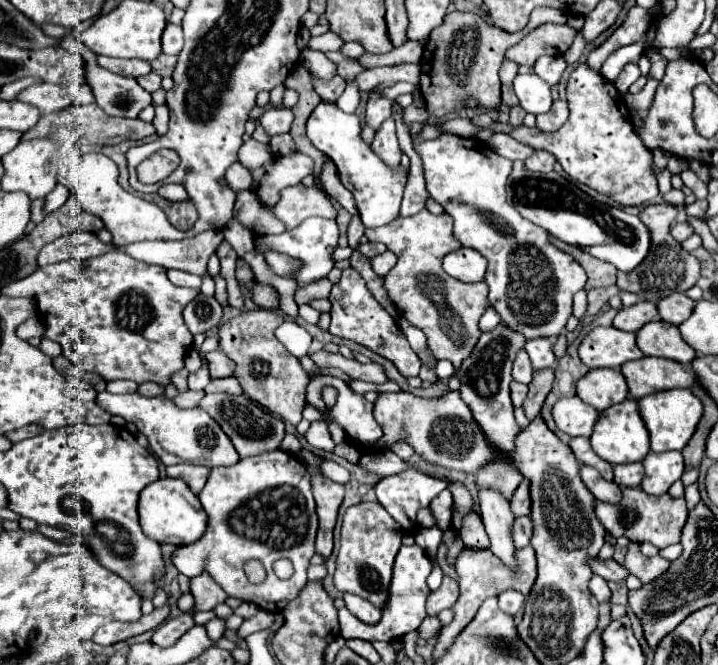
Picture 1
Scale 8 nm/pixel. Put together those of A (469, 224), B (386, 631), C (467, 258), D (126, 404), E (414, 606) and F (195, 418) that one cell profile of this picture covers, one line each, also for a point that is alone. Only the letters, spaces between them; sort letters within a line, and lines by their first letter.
A
B E
C
D F

